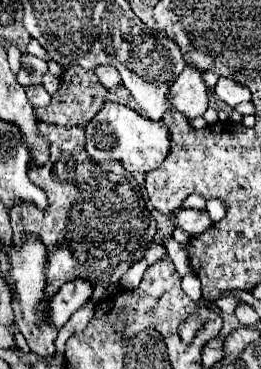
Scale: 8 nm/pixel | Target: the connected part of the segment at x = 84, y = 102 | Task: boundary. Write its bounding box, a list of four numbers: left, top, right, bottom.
[36,66,108,128]

